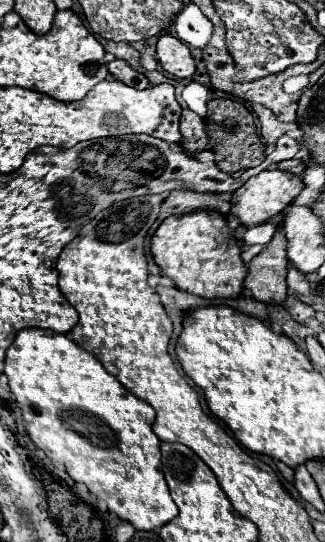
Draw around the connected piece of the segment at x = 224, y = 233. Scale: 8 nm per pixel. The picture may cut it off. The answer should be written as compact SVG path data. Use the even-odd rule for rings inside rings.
M199 211L199 215L165 219L151 239L151 255L161 273L167 275L181 291L205 299L235 299L243 291L247 267L241 261L241 247L237 245L227 219L223 219L223 215L215 215L215 211Z

